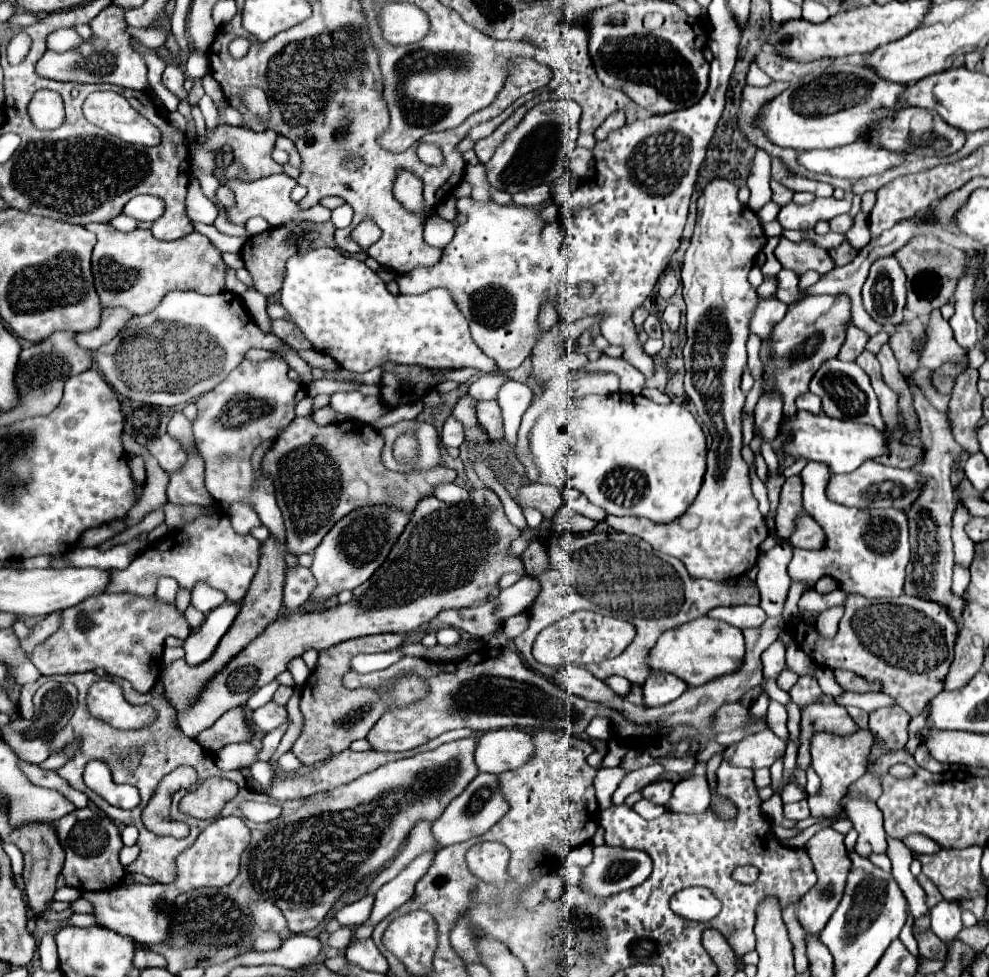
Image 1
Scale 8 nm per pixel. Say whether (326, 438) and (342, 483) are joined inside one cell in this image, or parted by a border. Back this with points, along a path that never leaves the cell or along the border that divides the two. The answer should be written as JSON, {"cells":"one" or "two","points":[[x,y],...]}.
{"cells":"one","points":[[347,475]]}

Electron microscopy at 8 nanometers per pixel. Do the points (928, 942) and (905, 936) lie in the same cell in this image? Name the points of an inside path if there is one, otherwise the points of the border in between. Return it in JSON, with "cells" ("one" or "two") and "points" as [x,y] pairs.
{"cells":"two","points":[[914,925],[913,934],[916,938],[919,947],[919,954],[921,955],[921,957]]}

